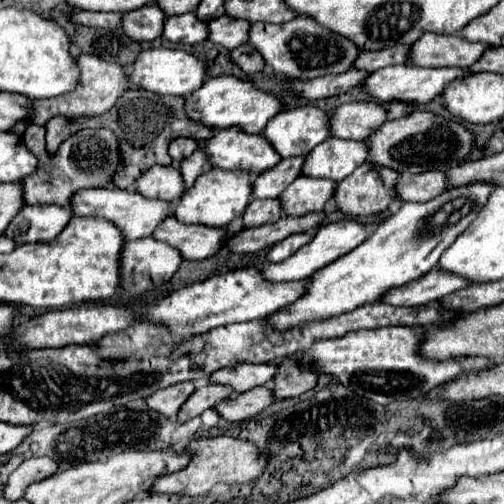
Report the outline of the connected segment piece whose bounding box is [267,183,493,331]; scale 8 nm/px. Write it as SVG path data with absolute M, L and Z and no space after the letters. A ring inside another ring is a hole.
M469 183L463 187L453 187L443 191L425 203L403 203L401 209L379 223L379 227L355 249L331 263L331 267L319 269L307 283L303 299L283 307L281 311L267 317L271 327L285 331L313 319L327 319L353 311L363 303L377 303L383 293L391 287L401 287L427 271L431 271L439 255L455 241L461 231L465 231L479 211L487 205L491 195L489 183Z

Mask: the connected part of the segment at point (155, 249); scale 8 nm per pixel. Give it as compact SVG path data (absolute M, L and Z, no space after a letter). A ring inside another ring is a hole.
M137 239L125 243L121 259L121 287L137 297L143 291L167 283L179 269L183 257L179 249L157 241Z

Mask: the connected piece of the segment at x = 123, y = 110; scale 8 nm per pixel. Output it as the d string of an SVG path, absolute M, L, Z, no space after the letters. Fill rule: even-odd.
M129 89L123 95L123 99L119 99L119 103L111 111L107 111L103 117L101 115L93 117L93 119L83 117L77 121L69 121L65 117L51 119L47 123L47 147L59 147L61 141L65 141L71 133L79 131L81 127L111 127L119 135L121 155L125 161L123 171L119 171L119 175L115 175L115 185L119 189L129 189L133 185L133 181L153 165L171 165L167 147L173 139L187 135L197 141L203 141L203 139L211 139L215 133L215 129L205 127L203 123L197 123L187 117L183 97L157 95L157 93L149 93L143 89Z

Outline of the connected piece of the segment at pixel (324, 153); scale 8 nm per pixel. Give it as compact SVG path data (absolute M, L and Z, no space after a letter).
M329 137L305 157L303 175L335 179L335 183L339 183L341 179L351 175L359 165L363 165L367 161L367 155L367 141Z

